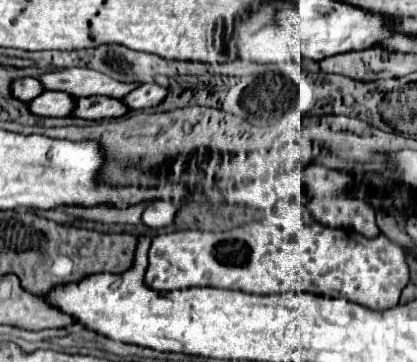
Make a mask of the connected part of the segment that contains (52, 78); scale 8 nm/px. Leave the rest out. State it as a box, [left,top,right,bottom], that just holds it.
[39,68,139,98]

